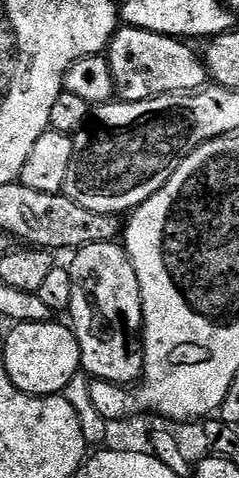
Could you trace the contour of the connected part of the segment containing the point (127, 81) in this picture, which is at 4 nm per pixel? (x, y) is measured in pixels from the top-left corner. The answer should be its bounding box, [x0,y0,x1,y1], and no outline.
[107,27,207,104]

